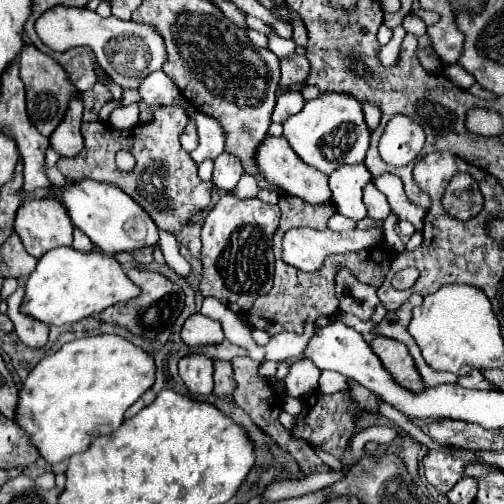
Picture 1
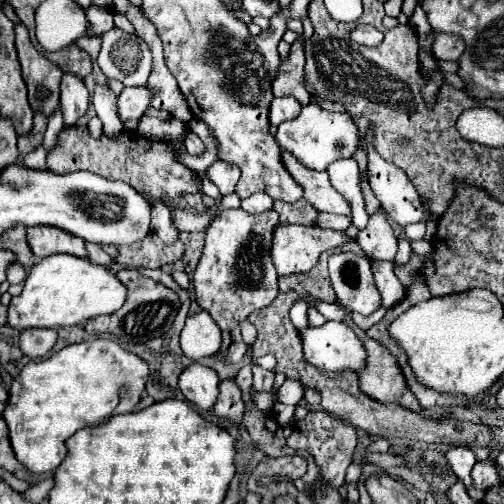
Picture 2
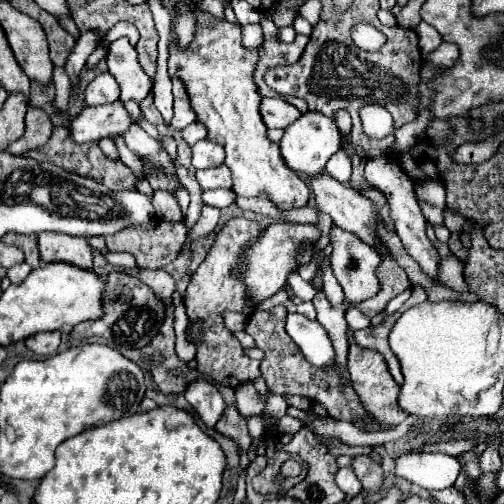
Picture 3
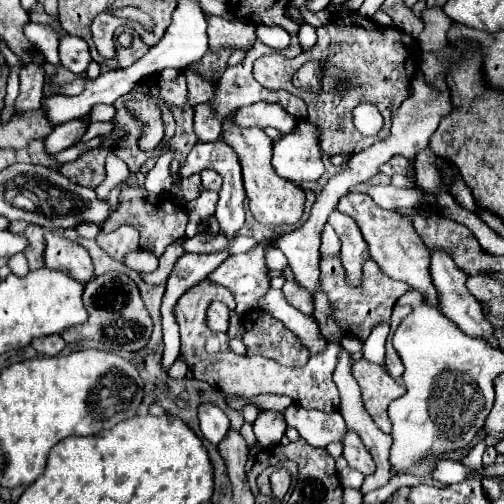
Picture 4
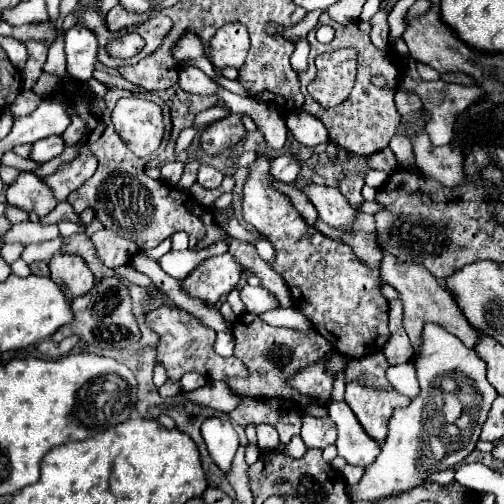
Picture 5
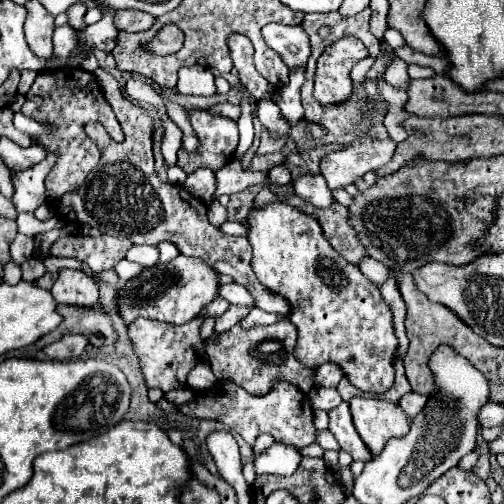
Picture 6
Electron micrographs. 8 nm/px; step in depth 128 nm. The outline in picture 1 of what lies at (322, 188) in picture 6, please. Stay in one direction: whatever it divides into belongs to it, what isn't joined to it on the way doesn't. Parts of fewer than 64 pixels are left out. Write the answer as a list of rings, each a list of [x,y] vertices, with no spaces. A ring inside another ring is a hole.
[[[348,270],[336,274],[336,296],[340,300],[340,310],[358,316],[360,320],[370,320],[374,308],[380,304],[376,288],[358,282]]]

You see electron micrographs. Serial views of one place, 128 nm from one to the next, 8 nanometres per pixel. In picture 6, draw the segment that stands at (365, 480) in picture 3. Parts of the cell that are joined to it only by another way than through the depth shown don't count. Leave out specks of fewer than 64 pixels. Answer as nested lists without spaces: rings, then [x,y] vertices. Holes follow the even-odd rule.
[[[342,402],[340,406],[332,408],[328,412],[330,416],[330,432],[336,436],[340,448],[344,452],[348,452],[354,460],[362,460],[362,462],[370,462],[374,456],[368,450],[366,444],[362,444],[362,438],[358,436],[352,416],[350,416],[350,406],[348,402]]]

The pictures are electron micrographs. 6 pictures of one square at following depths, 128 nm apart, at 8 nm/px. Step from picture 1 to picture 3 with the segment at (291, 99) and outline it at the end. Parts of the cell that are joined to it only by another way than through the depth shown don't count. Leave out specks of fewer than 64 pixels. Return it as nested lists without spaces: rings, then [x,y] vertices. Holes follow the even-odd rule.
[[[282,96],[262,98],[260,114],[262,114],[262,120],[268,128],[286,128],[288,124],[292,124],[294,120],[300,118],[298,108],[288,104]]]

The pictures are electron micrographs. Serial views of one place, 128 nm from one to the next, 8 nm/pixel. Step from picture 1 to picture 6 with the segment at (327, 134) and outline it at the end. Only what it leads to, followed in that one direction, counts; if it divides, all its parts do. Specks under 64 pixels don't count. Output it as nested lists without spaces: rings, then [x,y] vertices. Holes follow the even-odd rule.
[[[274,166],[270,172],[268,172],[268,178],[274,182],[274,184],[288,184],[292,182],[292,174],[286,166]]]

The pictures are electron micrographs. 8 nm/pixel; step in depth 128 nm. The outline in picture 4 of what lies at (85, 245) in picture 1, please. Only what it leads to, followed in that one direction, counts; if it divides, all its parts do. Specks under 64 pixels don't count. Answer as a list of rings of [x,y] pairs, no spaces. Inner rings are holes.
[[[142,248],[140,250],[134,250],[134,252],[128,252],[124,256],[124,264],[136,272],[154,272],[156,270],[156,256],[152,256],[150,252],[144,252]]]

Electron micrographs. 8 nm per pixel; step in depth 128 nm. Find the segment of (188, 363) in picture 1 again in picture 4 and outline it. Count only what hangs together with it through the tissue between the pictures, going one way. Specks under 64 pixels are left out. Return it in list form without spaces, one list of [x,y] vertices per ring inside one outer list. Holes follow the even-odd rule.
[[[204,402],[198,406],[198,418],[200,418],[200,430],[204,438],[208,438],[212,444],[218,444],[224,438],[224,432],[228,432],[230,422],[226,414],[210,402]]]

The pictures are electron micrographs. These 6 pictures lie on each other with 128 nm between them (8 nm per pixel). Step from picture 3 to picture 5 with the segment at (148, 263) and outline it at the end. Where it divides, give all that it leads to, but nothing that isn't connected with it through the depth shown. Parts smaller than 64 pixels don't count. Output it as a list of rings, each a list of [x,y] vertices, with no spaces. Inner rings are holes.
[[[104,114],[98,126],[90,132],[88,148],[94,150],[98,168],[92,178],[88,178],[78,190],[74,190],[68,196],[68,202],[74,206],[78,214],[84,208],[92,206],[106,228],[120,232],[120,236],[128,236],[128,240],[134,240],[140,246],[140,250],[152,250],[180,230],[186,230],[190,234],[190,248],[196,250],[206,248],[216,240],[224,238],[224,232],[214,224],[214,216],[210,210],[192,200],[190,214],[188,194],[182,194],[174,186],[170,188],[168,184],[152,180],[144,174],[144,162],[148,162],[150,158],[138,158],[134,152],[128,150],[126,142],[114,128],[110,114]]]

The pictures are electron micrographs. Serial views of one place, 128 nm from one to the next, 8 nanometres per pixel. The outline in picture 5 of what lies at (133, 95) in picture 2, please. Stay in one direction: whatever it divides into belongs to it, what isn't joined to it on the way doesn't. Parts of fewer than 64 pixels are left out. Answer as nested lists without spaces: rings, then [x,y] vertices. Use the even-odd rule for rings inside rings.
[[[50,136],[50,138],[38,140],[32,144],[32,156],[30,158],[36,162],[48,162],[48,160],[60,156],[62,148],[64,148],[62,136]]]

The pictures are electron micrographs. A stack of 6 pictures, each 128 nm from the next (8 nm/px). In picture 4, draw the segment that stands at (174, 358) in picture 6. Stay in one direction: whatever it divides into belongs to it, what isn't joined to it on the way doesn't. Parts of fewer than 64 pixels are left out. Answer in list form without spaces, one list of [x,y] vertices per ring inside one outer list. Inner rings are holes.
[[[202,280],[200,284],[192,286],[176,304],[176,320],[180,324],[180,338],[182,338],[182,348],[180,356],[186,360],[188,366],[194,366],[192,374],[198,380],[208,382],[210,386],[222,390],[228,396],[238,396],[238,398],[254,398],[258,394],[286,394],[294,402],[298,402],[302,408],[314,408],[322,412],[334,412],[338,410],[340,398],[338,398],[338,388],[332,382],[332,372],[338,362],[338,352],[340,348],[337,344],[328,342],[326,352],[312,356],[306,366],[302,368],[284,368],[278,362],[266,360],[262,356],[238,356],[232,352],[228,344],[228,336],[214,334],[206,326],[206,310],[208,306],[220,300],[224,302],[230,310],[236,308],[232,292],[228,292],[226,286],[214,284],[212,280]]]

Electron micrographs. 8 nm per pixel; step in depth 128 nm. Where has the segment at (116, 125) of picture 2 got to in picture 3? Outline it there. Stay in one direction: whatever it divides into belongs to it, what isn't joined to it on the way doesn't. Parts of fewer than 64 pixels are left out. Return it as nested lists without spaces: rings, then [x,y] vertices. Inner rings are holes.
[[[110,72],[98,74],[86,88],[84,98],[88,106],[100,106],[100,104],[110,104],[112,100],[118,100],[120,88],[116,80],[110,76]],[[116,136],[116,138],[114,138],[114,144],[116,144],[118,154],[120,154],[120,160],[122,160],[124,164],[128,164],[130,168],[140,168],[140,158],[138,158],[134,152],[128,150],[128,146],[124,144],[124,138],[122,138],[122,136]]]

